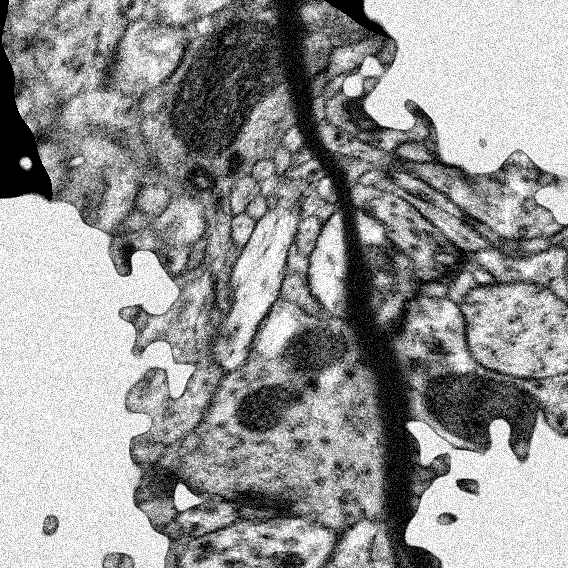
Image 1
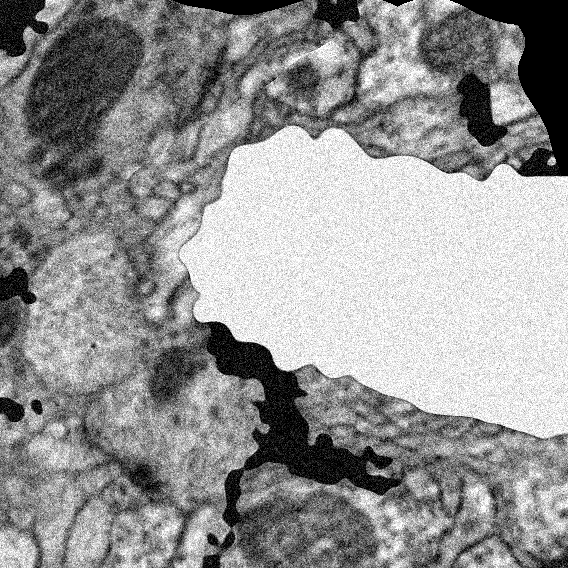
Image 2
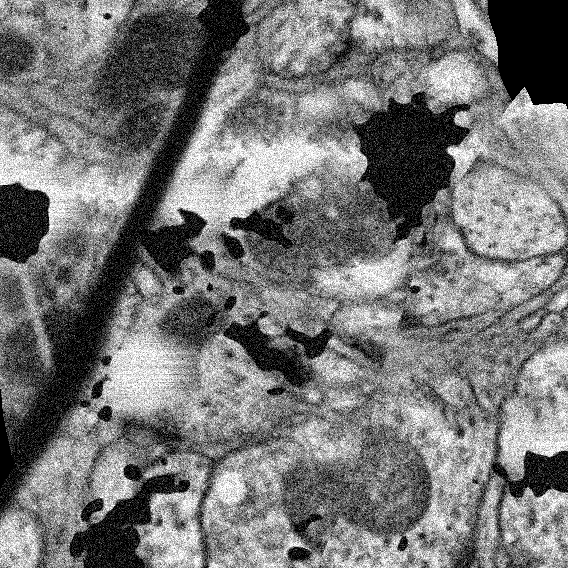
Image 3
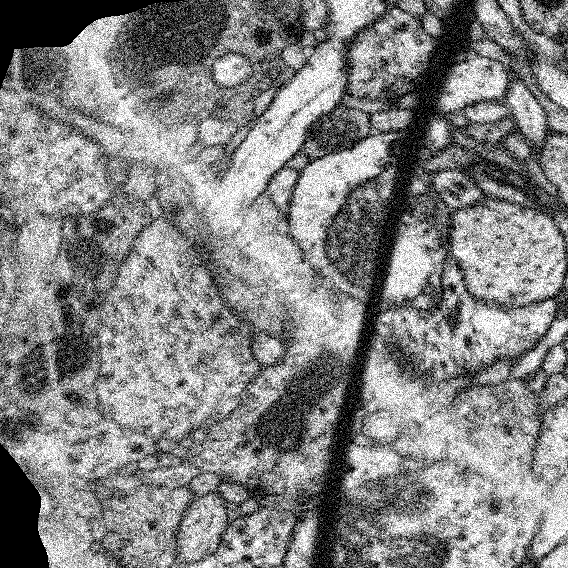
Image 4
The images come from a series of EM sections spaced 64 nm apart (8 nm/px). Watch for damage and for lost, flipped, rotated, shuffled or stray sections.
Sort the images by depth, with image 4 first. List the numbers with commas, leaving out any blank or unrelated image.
4, 3, 2, 1

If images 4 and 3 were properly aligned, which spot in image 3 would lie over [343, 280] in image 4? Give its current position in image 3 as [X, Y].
[259, 258]

